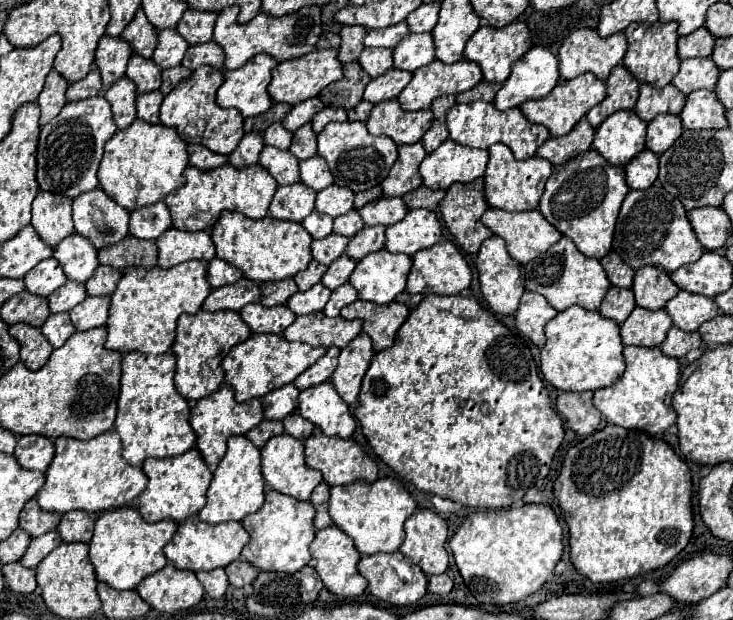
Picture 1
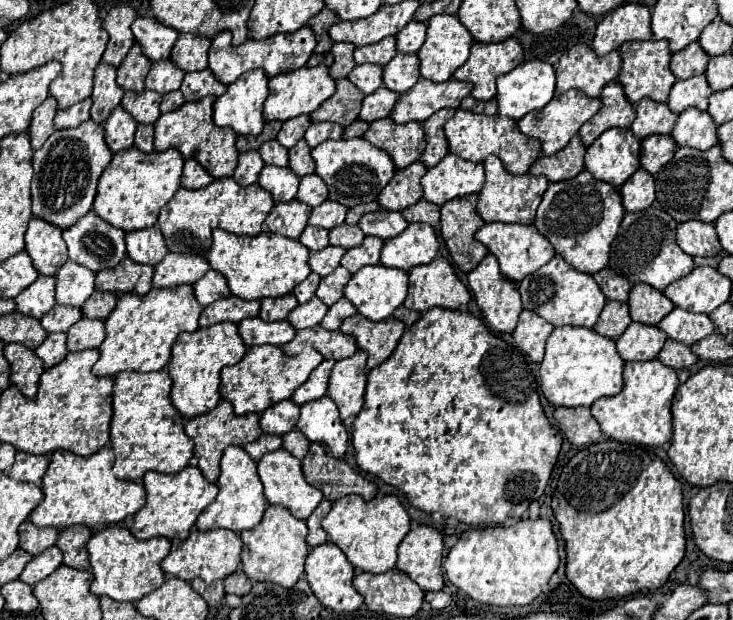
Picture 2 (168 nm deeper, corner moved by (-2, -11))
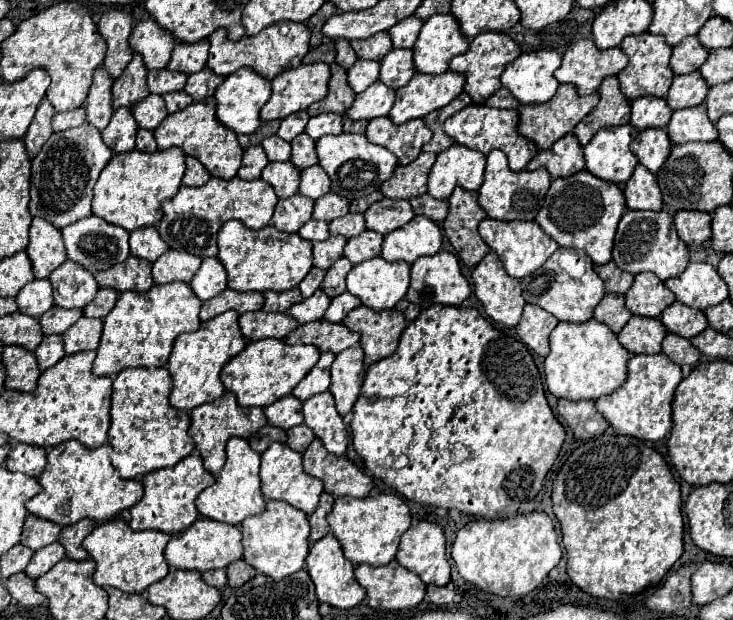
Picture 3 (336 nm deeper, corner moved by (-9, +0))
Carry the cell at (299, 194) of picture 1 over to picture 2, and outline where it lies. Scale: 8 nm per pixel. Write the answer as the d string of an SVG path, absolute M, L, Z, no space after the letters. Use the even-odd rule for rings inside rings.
M293 199L289 203L277 203L265 219L265 227L273 233L299 239L303 229L307 227L311 209L309 205Z

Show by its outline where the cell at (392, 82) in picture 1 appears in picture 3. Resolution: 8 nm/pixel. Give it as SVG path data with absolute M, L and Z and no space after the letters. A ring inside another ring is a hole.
M374 82L362 94L356 96L354 104L346 112L350 120L374 120L380 116L388 116L394 104L394 90L384 86L382 82Z

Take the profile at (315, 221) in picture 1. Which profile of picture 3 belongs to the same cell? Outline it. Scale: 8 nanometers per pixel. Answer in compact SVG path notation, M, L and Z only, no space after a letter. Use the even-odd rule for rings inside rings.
M314 218L308 220L308 222L298 230L298 234L300 234L302 238L310 240L310 242L320 242L320 240L326 240L326 238L330 236L328 224L322 222L322 220L314 220Z

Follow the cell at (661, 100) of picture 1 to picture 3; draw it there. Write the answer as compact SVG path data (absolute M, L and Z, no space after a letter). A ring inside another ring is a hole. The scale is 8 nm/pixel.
M644 96L638 98L630 104L630 124L636 130L644 130L644 128L666 128L672 110L670 106L664 102L664 98L652 98L652 96Z

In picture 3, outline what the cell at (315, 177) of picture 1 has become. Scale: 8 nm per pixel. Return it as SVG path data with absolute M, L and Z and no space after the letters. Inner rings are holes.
M312 166L300 172L300 194L318 200L320 196L330 192L330 180L328 174L320 166Z

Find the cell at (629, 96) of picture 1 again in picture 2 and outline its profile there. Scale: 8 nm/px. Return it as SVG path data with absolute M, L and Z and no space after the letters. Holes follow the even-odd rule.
M617 81L607 83L607 87L601 91L601 101L603 107L599 109L597 115L593 115L581 129L579 135L583 143L589 147L605 129L611 127L621 127L627 129L631 127L635 119L635 109L633 103L625 97L623 87Z

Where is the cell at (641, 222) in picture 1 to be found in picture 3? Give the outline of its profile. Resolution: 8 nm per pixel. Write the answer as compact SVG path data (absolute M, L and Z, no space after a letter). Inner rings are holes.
M628 210L616 230L616 242L612 248L612 260L616 266L624 272L630 274L640 274L640 272L654 272L662 282L668 278L674 278L684 272L690 254L684 242L678 238L672 214L662 210L662 212L640 212L640 210Z

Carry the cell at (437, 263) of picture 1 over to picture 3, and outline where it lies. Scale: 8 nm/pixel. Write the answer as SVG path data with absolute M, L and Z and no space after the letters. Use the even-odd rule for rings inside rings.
M438 252L434 256L424 256L416 260L410 268L410 288L406 298L422 308L434 306L434 304L444 304L444 306L460 306L466 298L470 296L470 286L466 278L460 272L460 264L454 254L450 252Z

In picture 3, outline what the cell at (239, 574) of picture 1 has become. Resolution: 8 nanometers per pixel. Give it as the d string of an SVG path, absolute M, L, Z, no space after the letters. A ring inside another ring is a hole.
M236 560L236 562L232 562L232 564L228 566L228 570L226 570L228 584L234 586L234 588L242 586L244 582L248 582L254 574L256 574L256 570L254 570L250 564L246 564L244 560Z

